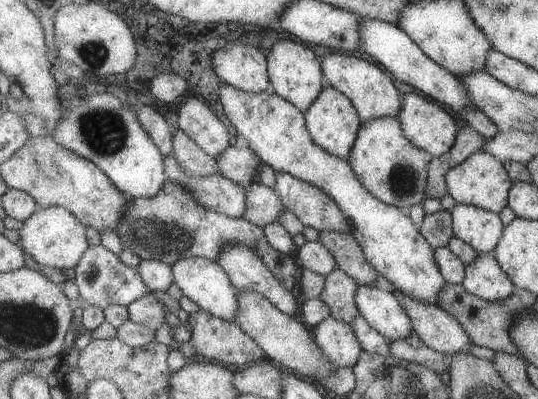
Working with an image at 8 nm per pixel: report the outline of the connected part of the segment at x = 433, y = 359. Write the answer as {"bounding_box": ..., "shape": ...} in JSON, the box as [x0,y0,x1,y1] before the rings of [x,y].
{"bounding_box":[389,333,451,375],"shape":[[[414,333],[404,340],[389,341],[389,351],[393,357],[420,364],[424,368],[430,368],[438,375],[442,370],[448,371],[448,364],[451,362],[451,355],[443,355],[428,348]]]}

